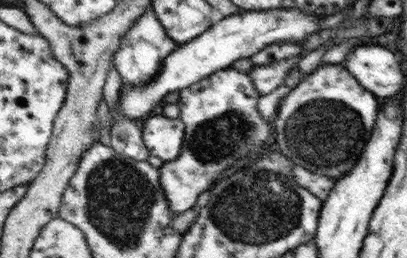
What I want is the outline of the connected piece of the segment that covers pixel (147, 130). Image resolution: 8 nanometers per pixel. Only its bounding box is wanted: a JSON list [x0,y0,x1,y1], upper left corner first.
[143,115,186,163]

